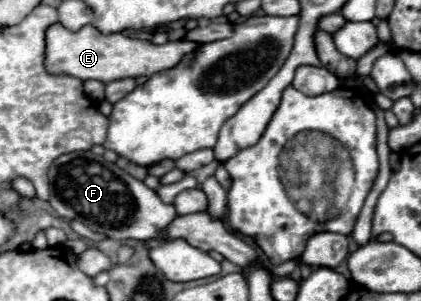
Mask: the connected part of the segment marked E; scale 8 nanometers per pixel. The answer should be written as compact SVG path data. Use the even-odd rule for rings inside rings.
M59 23L47 27L45 41L47 41L47 57L45 57L47 73L69 75L81 81L95 79L101 83L109 83L123 77L141 77L141 75L151 77L161 69L175 67L183 55L191 53L197 47L197 43L191 41L169 41L165 45L153 45L149 41L133 39L123 33L105 35L99 33L93 25L85 25L83 29L79 29L79 33L71 33L69 29L63 29L63 25Z

